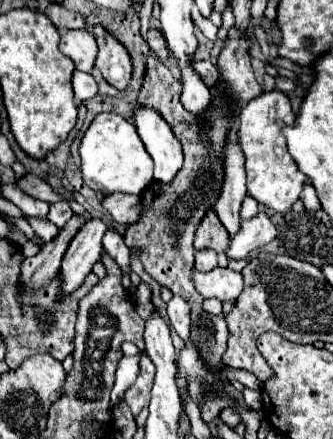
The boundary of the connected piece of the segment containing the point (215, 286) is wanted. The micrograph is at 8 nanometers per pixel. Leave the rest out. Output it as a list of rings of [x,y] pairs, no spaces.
[[[215,267],[207,273],[193,269],[193,285],[203,297],[215,297],[219,301],[235,301],[243,291],[243,277],[231,269]]]

